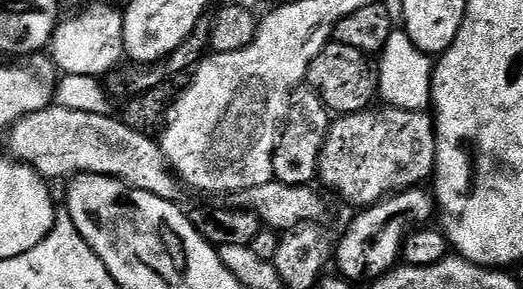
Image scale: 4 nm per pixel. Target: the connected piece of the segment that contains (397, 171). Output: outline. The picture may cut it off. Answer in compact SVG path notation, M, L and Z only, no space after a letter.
M381 106L381 111L369 109L358 115L341 115L329 126L328 136L320 155L319 182L324 182L344 199L367 209L388 196L419 188L433 178L436 170L437 125L428 111L407 111L397 107Z

